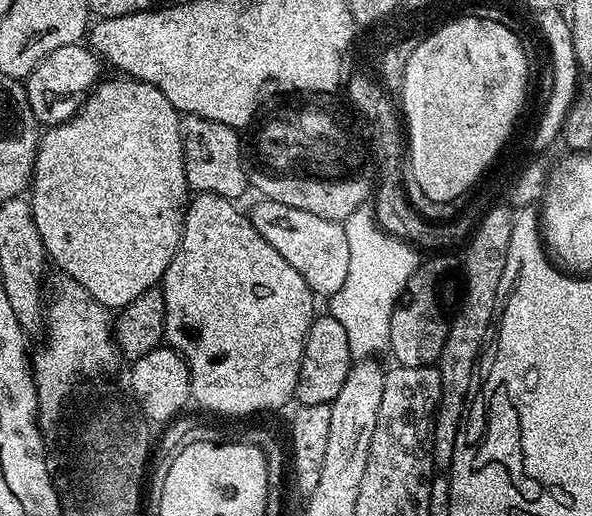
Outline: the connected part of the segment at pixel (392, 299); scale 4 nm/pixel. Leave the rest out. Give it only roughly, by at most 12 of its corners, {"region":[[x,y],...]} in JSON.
{"region":[[373,205],[343,225],[346,282],[327,311],[353,357],[388,348],[390,314],[417,249],[379,227]]}

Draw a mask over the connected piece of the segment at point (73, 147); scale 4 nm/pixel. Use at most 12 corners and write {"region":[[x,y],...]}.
{"region":[[97,83],[40,137],[49,261],[109,310],[157,287],[190,189],[181,113]]}

